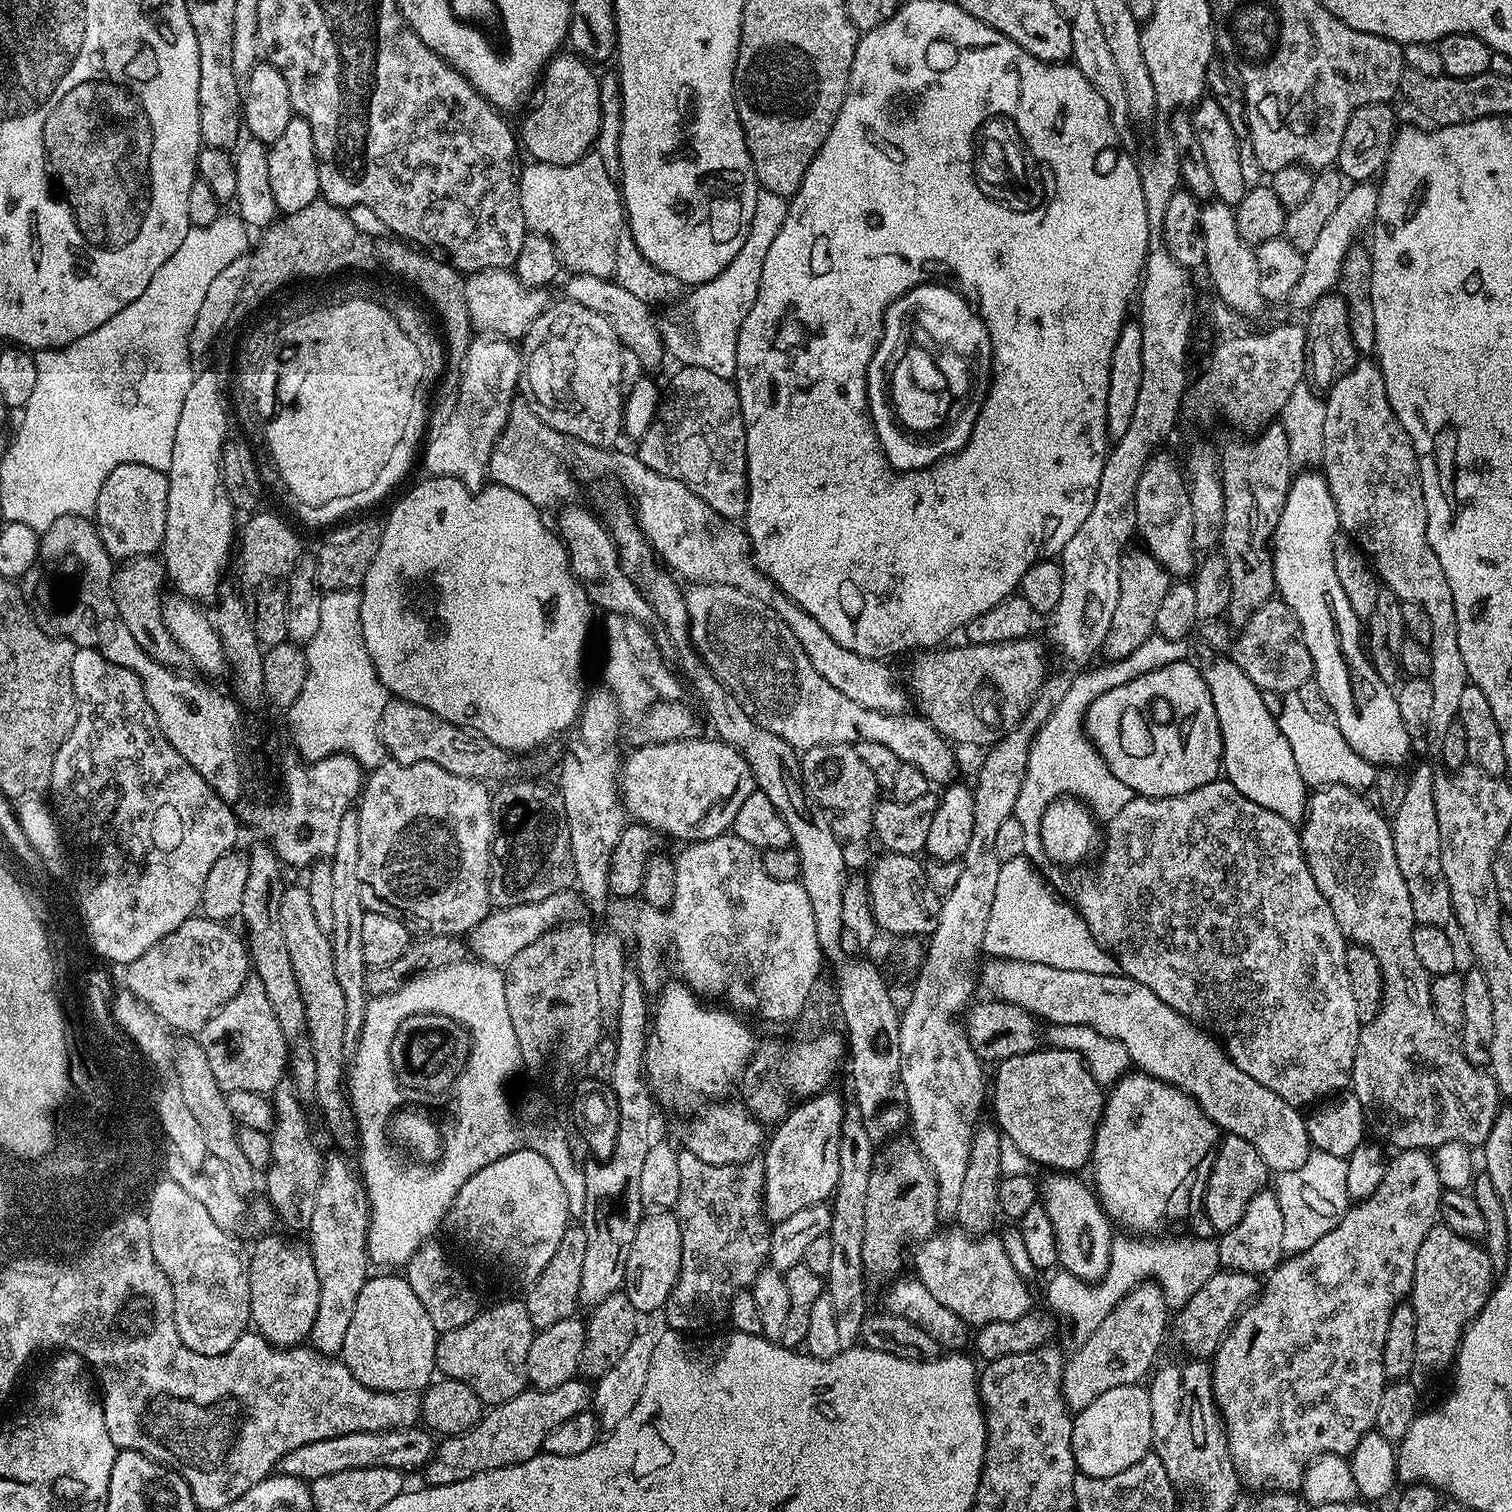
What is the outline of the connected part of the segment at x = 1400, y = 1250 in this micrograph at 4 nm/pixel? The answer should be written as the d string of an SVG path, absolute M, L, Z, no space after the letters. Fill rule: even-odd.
M1410 1148L1407 1150L1400 1150L1395 1153L1396 1157L1387 1161L1387 1168L1385 1170L1385 1177L1379 1183L1378 1188L1374 1190L1372 1196L1361 1199L1359 1202L1353 1203L1349 1207L1348 1213L1340 1220L1338 1226L1334 1226L1334 1230L1330 1230L1330 1234L1326 1234L1322 1238L1318 1238L1318 1242L1314 1242L1314 1246L1310 1246L1306 1250L1289 1255L1287 1258L1280 1261L1277 1268L1267 1273L1266 1279L1262 1284L1262 1291L1258 1299L1247 1305L1244 1311L1240 1313L1236 1323L1232 1325L1232 1329L1225 1336L1224 1340L1217 1348L1215 1356L1211 1357L1210 1367L1212 1369L1212 1397L1216 1399L1216 1408L1220 1412L1220 1418L1224 1422L1224 1432L1228 1435L1228 1449L1232 1455L1232 1461L1236 1467L1236 1475L1240 1477L1240 1483L1244 1488L1260 1488L1256 1490L1275 1490L1278 1492L1291 1492L1299 1489L1301 1482L1304 1481L1304 1472L1308 1465L1318 1456L1323 1456L1326 1452L1332 1452L1336 1456L1347 1457L1360 1443L1363 1436L1368 1432L1373 1431L1376 1427L1376 1419L1378 1418L1378 1405L1382 1402L1382 1394L1386 1387L1386 1377L1384 1374L1384 1367L1382 1366L1382 1346L1386 1342L1386 1330L1390 1326L1390 1314L1394 1314L1394 1310L1401 1304L1401 1302L1411 1293L1412 1279L1414 1278L1414 1262L1418 1258L1418 1246L1422 1246L1422 1238L1426 1238L1426 1234L1430 1234L1432 1228L1437 1227L1438 1217L1440 1214L1440 1194L1442 1185L1438 1178L1438 1170L1436 1169L1435 1159L1425 1149Z

